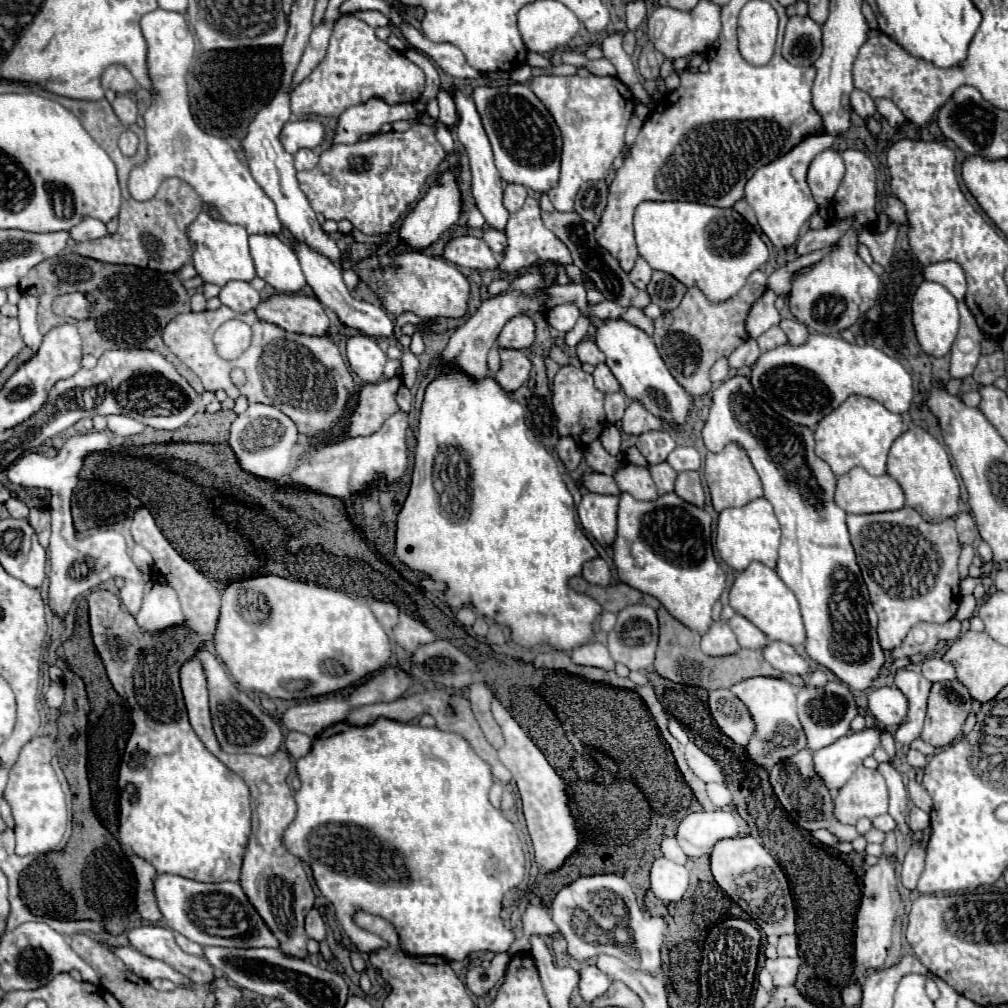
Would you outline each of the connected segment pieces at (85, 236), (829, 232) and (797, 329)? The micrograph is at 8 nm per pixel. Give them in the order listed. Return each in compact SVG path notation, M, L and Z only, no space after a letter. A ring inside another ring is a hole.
M83 218L75 228L69 230L71 238L75 242L81 242L81 240L95 240L95 238L103 238L107 236L107 228L101 220L95 220L95 218Z
M843 220L839 224L829 224L823 230L805 230L797 242L797 254L799 256L809 254L809 252L835 244L839 240L839 236L849 228L849 224L851 224L851 220Z
M781 320L779 326L783 328L783 332L787 334L791 344L803 344L803 340L807 340L809 330L803 322L799 322L799 320Z

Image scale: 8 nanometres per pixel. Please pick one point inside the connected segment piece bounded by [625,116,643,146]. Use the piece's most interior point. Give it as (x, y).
(635, 125)

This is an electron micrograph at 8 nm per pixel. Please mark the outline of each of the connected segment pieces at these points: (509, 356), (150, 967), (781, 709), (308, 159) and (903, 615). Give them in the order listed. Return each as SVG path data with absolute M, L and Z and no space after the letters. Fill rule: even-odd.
M499 348L501 354L501 370L495 374L499 384L507 388L507 392L517 390L531 372L531 362L521 350L511 350L511 348Z
M123 946L123 948L115 948L115 954L125 962L125 966L137 974L139 978L143 980L155 980L155 978L167 978L167 980L173 980L177 986L187 986L189 984L189 978L181 976L179 972L175 972L171 966L167 966L165 962L161 960L153 960L141 952L137 952L135 948L131 946Z
M771 676L747 678L747 680L741 680L735 686L731 686L731 692L735 692L735 696L747 704L747 708L755 720L755 726L757 726L757 732L751 738L751 744L747 746L747 754L753 762L757 762L765 770L769 770L771 764L775 764L775 760L793 756L795 752L799 752L799 748L807 746L805 734L803 734L803 728L799 724L797 710L795 710L797 692L789 680L771 678Z
M299 150L295 154L295 168L297 170L309 170L319 162L319 156L313 150Z
M905 506L881 514L847 514L847 528L871 604L879 616L877 636L885 652L899 648L917 622L945 624L955 616L961 600L957 572L961 544L953 518L931 524L915 508Z

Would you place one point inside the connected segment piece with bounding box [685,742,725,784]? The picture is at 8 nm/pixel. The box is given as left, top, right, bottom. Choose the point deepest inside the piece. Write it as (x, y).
(704, 766)

